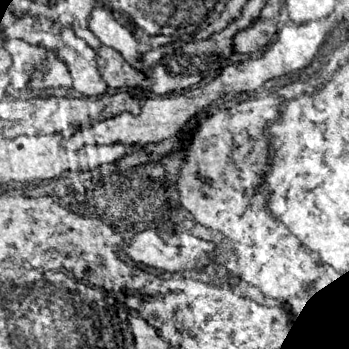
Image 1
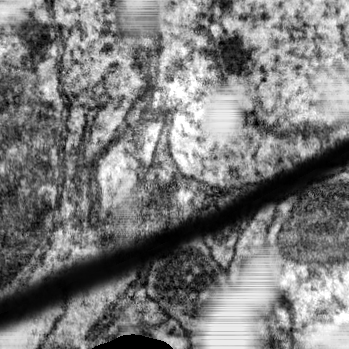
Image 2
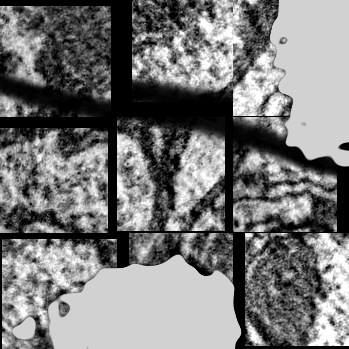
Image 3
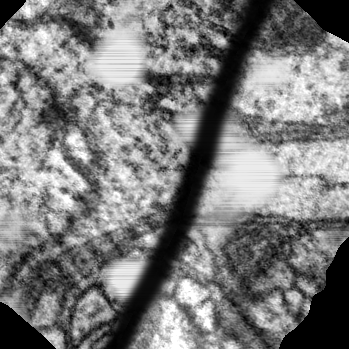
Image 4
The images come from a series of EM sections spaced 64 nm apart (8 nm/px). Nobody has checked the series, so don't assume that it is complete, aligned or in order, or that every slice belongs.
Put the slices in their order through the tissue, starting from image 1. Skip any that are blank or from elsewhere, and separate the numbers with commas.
1, 3, 4, 2

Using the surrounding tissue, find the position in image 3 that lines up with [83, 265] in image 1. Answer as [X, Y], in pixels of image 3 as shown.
[150, 63]

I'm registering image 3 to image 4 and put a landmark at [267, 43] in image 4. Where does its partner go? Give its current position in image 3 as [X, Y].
[184, 13]

